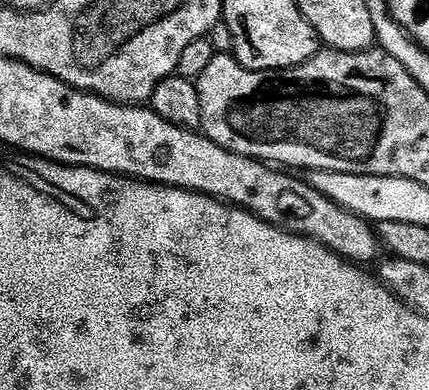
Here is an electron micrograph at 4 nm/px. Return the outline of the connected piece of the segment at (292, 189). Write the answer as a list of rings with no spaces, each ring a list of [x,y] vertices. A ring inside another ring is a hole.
[[[31,68],[24,71],[24,133],[22,141],[24,141],[24,150],[28,154],[36,154],[41,159],[49,162],[58,162],[62,166],[81,166],[90,170],[101,170],[107,174],[114,174],[121,178],[134,178],[142,182],[155,182],[157,186],[173,186],[176,190],[191,190],[194,194],[204,194],[208,198],[214,198],[218,202],[225,203],[230,206],[237,207],[248,213],[262,222],[268,222],[269,225],[276,227],[278,230],[286,230],[290,234],[298,234],[302,238],[309,238],[312,242],[316,242],[319,246],[324,246],[330,252],[334,252],[339,258],[343,258],[353,264],[362,264],[360,262],[372,262],[376,258],[376,250],[378,251],[378,240],[374,235],[373,229],[369,223],[357,214],[351,214],[348,210],[341,209],[340,206],[329,201],[328,198],[322,197],[306,185],[303,181],[296,182],[290,178],[289,173],[281,172],[279,169],[273,168],[271,165],[259,162],[257,158],[247,158],[241,154],[235,154],[233,150],[222,148],[218,144],[214,144],[203,133],[188,130],[183,125],[175,125],[160,118],[150,108],[145,108],[140,104],[121,105],[118,102],[109,102],[106,98],[99,98],[97,94],[85,94],[83,90],[75,90],[64,83],[57,81],[56,78],[51,78],[46,74],[40,73],[39,70]]]

